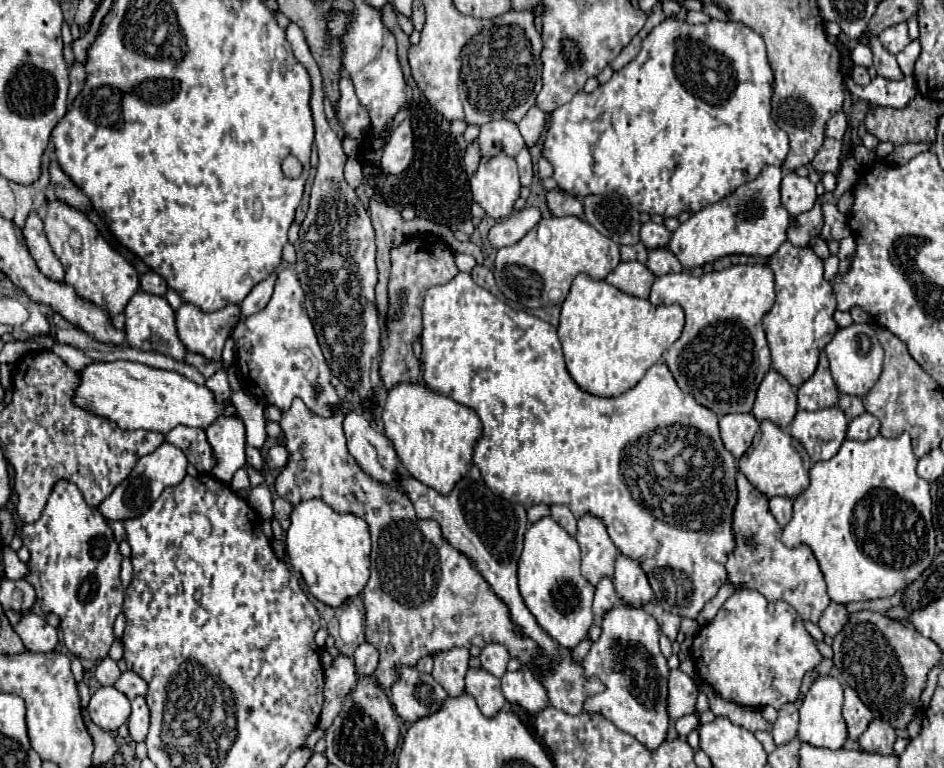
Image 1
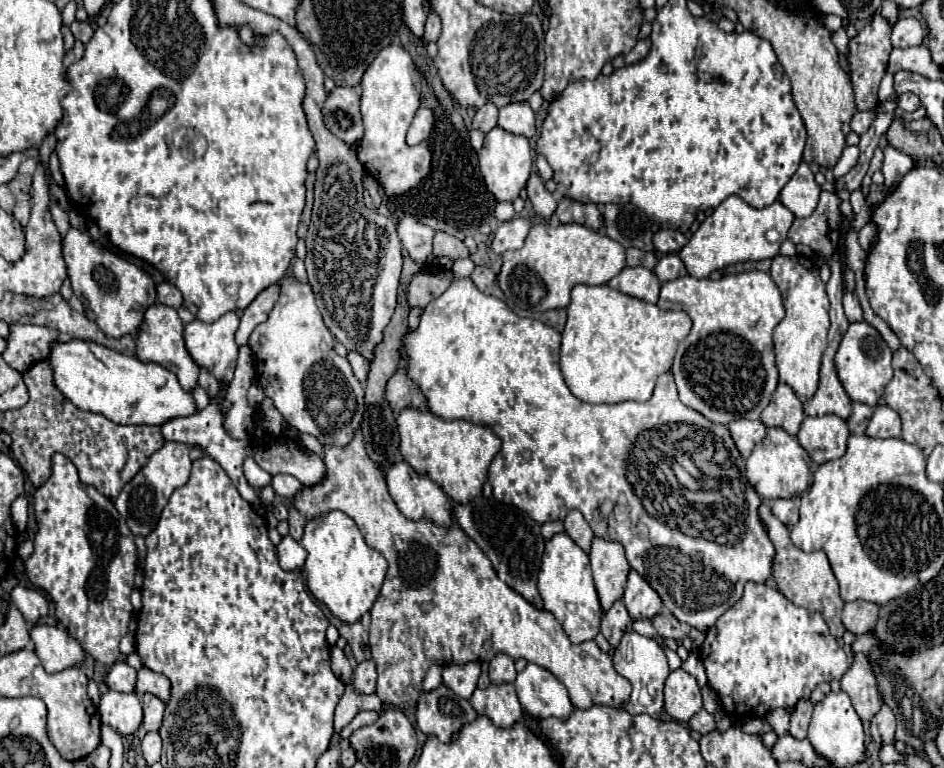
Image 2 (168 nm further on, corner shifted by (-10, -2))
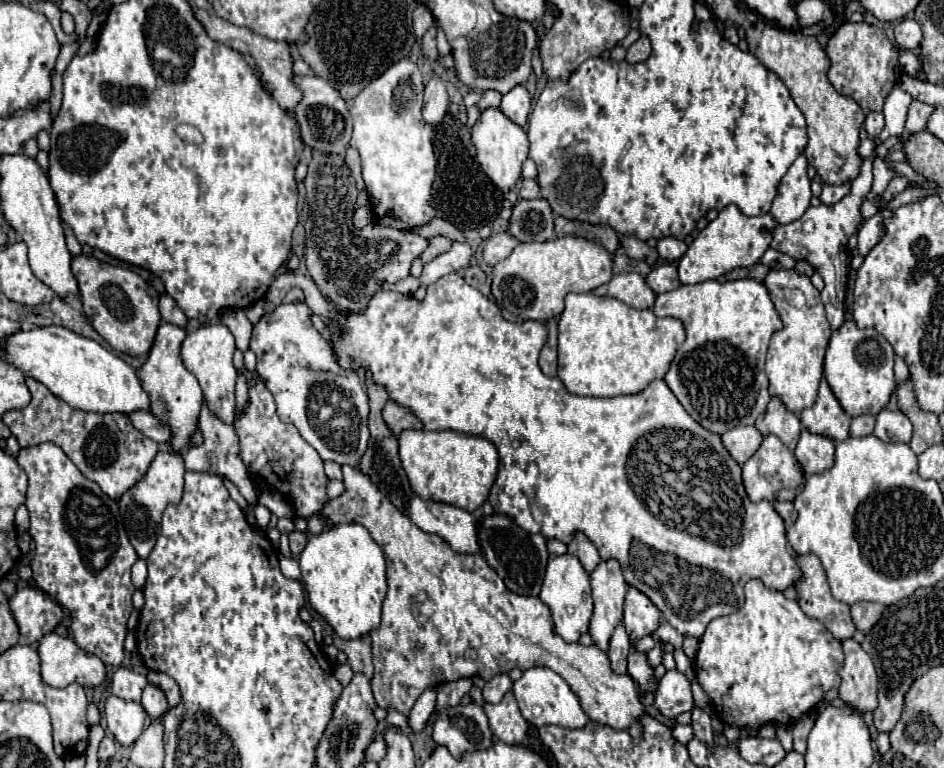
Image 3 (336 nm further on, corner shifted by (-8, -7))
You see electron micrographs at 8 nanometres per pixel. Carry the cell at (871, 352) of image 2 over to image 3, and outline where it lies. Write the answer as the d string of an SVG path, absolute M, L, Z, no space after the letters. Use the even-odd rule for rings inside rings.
M847 320L839 330L831 334L827 352L825 352L825 378L829 386L833 386L833 394L837 394L837 400L841 406L845 406L845 412L855 418L861 414L879 414L895 388L895 376L893 376L893 348L891 344L877 334L873 328L857 328L853 320Z

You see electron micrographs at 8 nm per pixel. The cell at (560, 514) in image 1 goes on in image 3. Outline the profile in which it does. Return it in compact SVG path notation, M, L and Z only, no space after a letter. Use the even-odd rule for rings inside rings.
M583 532L573 534L573 540L569 542L569 554L577 556L587 572L591 572L601 560L597 554L597 548L591 544L591 540Z

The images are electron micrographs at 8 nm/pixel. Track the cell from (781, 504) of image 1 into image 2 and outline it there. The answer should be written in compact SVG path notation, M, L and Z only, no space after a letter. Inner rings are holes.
M775 499L771 503L771 511L787 527L793 527L799 521L799 509L797 509L797 501L795 499Z

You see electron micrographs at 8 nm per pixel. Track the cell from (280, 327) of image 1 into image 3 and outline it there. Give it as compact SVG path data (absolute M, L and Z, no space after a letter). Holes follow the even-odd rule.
M289 302L279 304L273 312L265 314L255 326L249 348L257 356L257 372L259 378L265 382L267 390L273 394L277 404L277 414L283 422L295 424L301 436L319 452L323 460L333 460L337 464L351 464L357 466L361 456L367 450L369 430L367 430L367 416L369 416L369 400L363 388L363 380L355 370L343 370L337 362L337 354L333 346L315 330L311 322L311 308L305 302Z

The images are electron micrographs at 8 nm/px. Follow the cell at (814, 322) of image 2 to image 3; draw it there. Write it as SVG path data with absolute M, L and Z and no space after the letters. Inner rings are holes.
M771 270L763 284L767 286L771 300L783 320L783 328L773 334L767 352L765 374L769 378L769 392L781 398L787 410L793 410L793 414L801 414L801 410L813 406L817 398L831 328L825 318L819 290L807 276L799 274L797 270Z

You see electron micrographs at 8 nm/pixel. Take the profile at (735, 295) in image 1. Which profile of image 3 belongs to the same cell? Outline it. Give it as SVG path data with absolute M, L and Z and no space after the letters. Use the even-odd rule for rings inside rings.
M753 278L733 280L733 282L717 282L705 280L693 286L679 286L677 290L663 292L657 296L653 306L655 316L675 316L683 322L687 340L677 350L675 360L671 362L669 372L665 374L665 382L683 408L707 430L715 434L725 434L727 430L741 424L755 424L755 418L765 412L771 394L769 380L765 376L765 354L769 338L783 328L781 318L769 298L769 292L763 282Z

